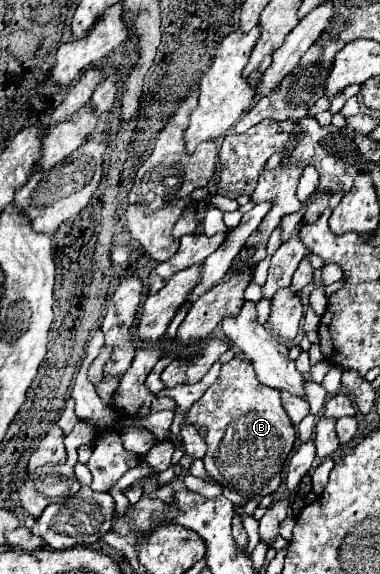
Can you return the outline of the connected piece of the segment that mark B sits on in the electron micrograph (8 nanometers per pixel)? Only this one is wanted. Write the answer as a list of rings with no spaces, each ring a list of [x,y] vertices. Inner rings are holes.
[[[235,356],[231,362],[223,364],[219,380],[209,386],[209,390],[189,408],[187,424],[195,426],[197,430],[205,430],[205,444],[207,454],[203,458],[207,474],[219,482],[223,488],[235,490],[245,498],[261,498],[273,494],[283,478],[283,466],[293,450],[297,430],[291,424],[287,412],[281,406],[279,390],[263,386],[255,374],[252,363],[245,358]]]

